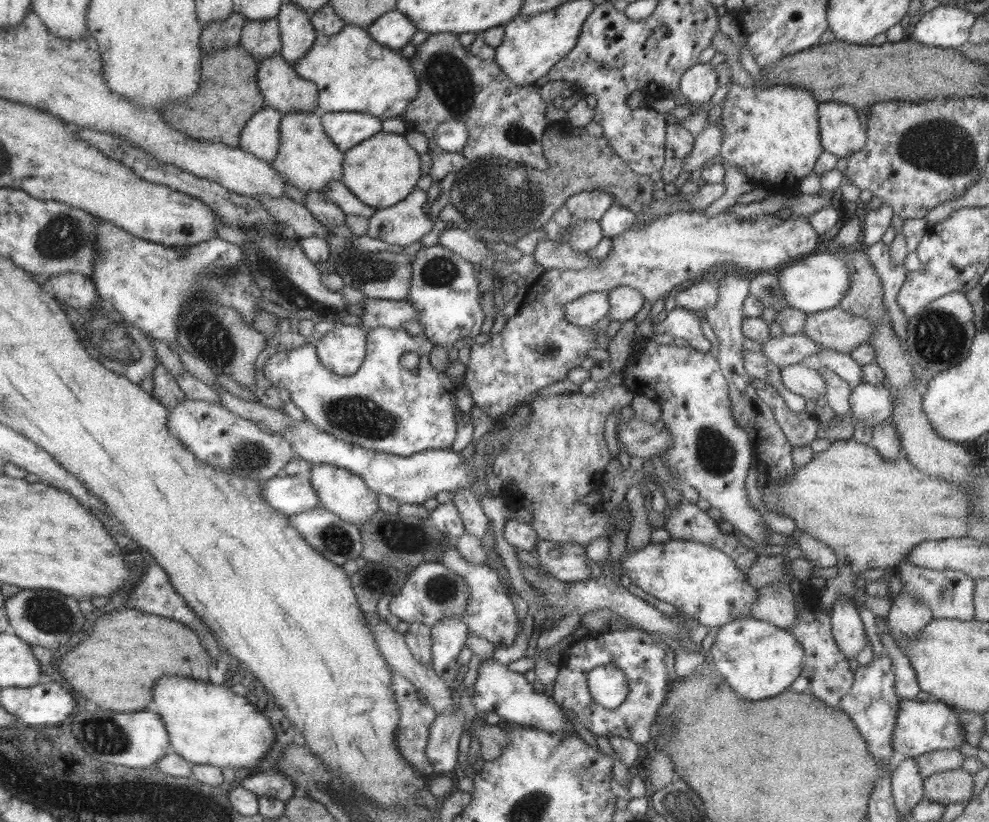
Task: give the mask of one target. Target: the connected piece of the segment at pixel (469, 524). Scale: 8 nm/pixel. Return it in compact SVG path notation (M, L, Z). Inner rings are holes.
M459 488L451 492L452 504L464 525L464 533L482 539L489 528L489 520L485 517L474 492L469 488Z

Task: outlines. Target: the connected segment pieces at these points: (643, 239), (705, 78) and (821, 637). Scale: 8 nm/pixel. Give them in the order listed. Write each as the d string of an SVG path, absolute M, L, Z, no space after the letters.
M692 209L691 212L673 212L659 216L648 223L631 225L621 234L611 238L611 248L600 259L601 263L598 265L581 270L544 270L533 283L528 285L517 312L506 318L503 329L486 343L471 345L460 386L466 387L474 404L496 422L501 413L513 408L517 402L534 397L535 393L547 384L565 379L567 372L579 366L583 357L586 357L585 352L589 348L607 348L605 330L599 331L599 340L595 341L594 330L589 327L575 327L564 319L561 308L565 302L578 299L589 292L609 292L613 288L627 286L637 290L646 301L653 303L659 297L667 297L674 286L686 280L695 279L695 282L699 282L701 273L709 270L711 266L731 264L731 268L735 268L735 271L741 274L777 272L796 258L809 255L812 248L822 248L823 241L824 238L811 228L808 217L803 216L782 220L775 214L760 214L753 219L739 220L727 212L716 214L714 217L705 217L702 212Z
M708 63L693 64L679 80L679 91L693 105L708 102L718 86L715 70Z
M818 584L802 586L803 602L796 605L797 620L787 630L795 640L799 641L804 652L800 675L808 680L806 692L819 699L825 706L837 708L839 699L851 688L854 673L847 665L846 656L837 648L833 640L830 613L822 611L818 600L815 599L820 591L822 590Z

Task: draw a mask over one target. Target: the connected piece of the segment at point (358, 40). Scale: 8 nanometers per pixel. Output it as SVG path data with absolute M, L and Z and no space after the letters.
M351 24L331 36L316 34L310 50L292 63L295 74L316 85L318 101L315 112L318 115L362 112L379 120L398 118L419 90L411 64L401 52L379 45L369 37L365 28Z

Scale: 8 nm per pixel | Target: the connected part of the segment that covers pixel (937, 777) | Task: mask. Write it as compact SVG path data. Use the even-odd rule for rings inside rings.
M960 769L937 772L922 780L923 798L944 806L954 802L965 804L973 787L973 775Z

